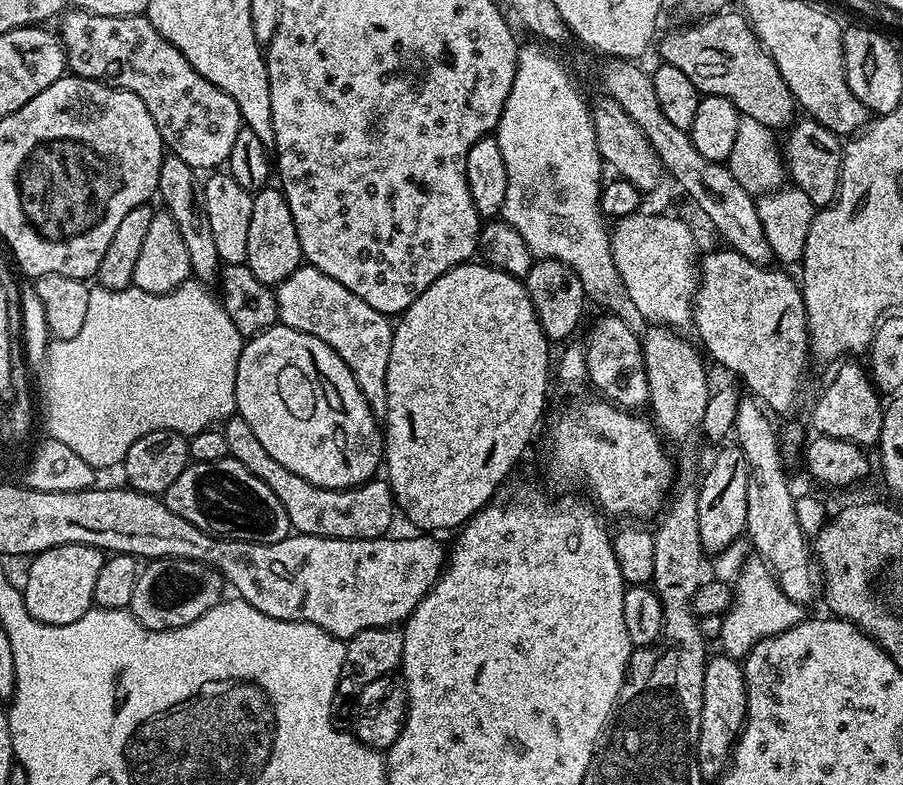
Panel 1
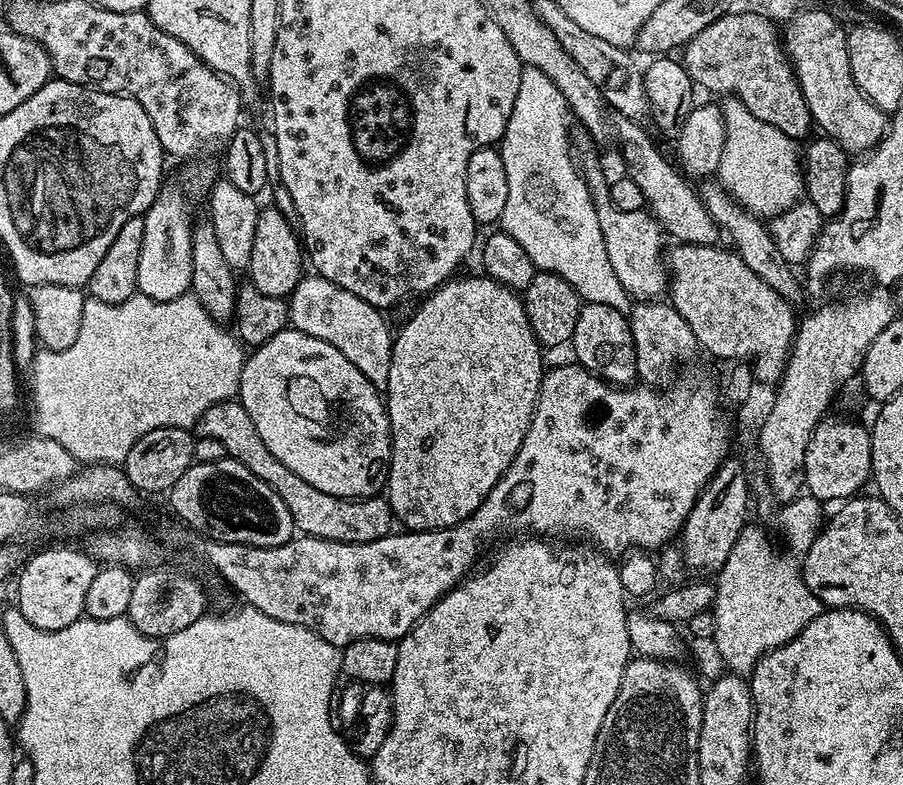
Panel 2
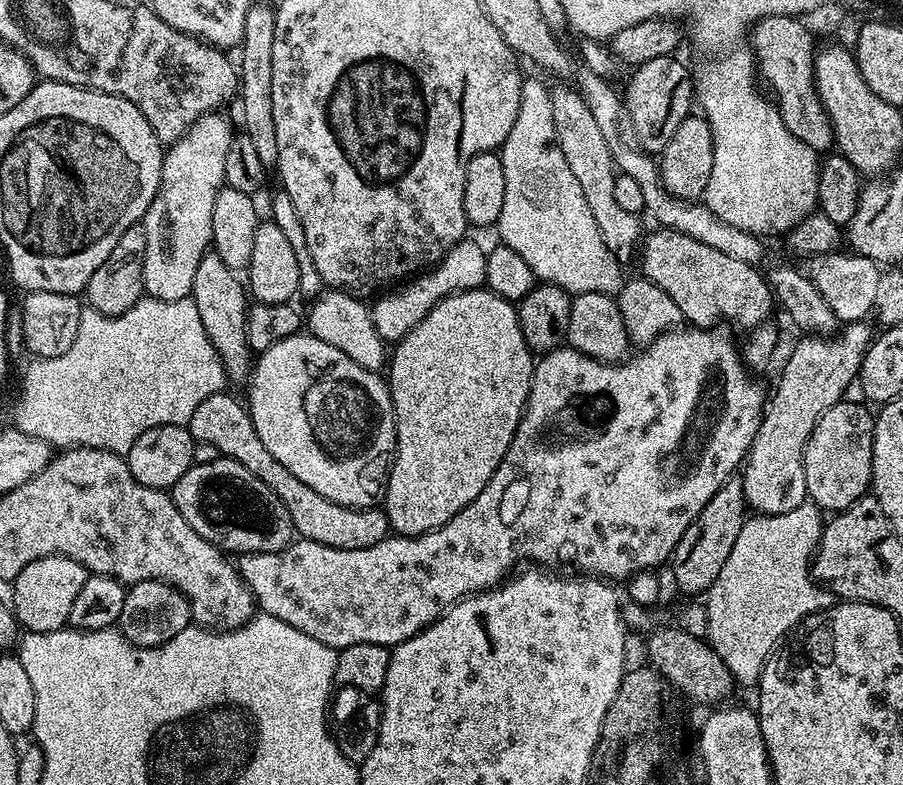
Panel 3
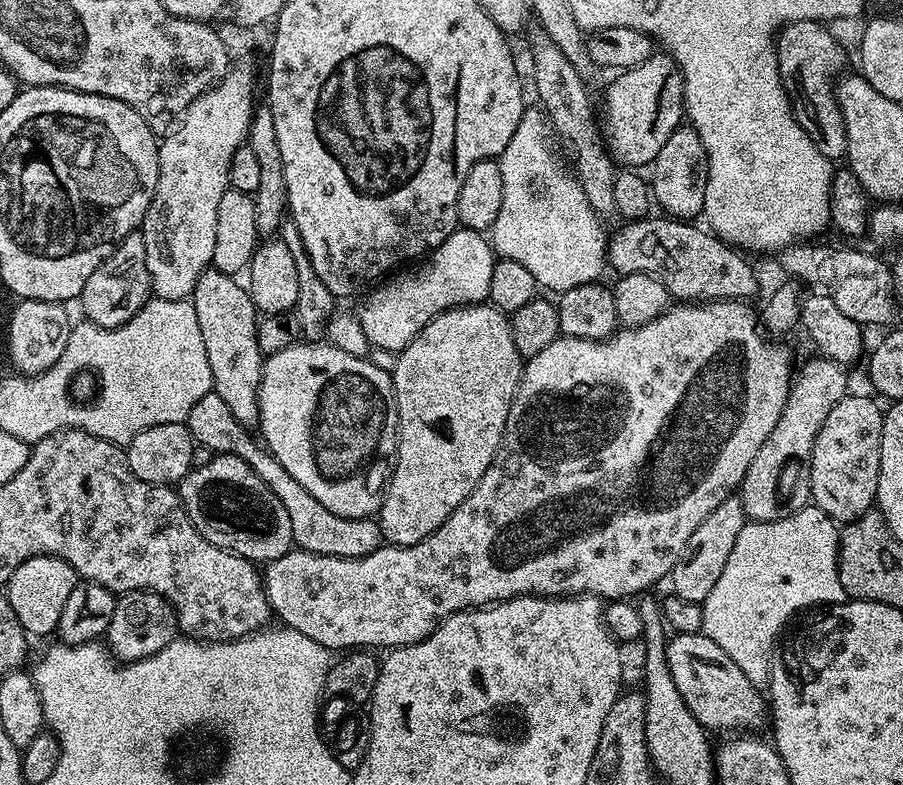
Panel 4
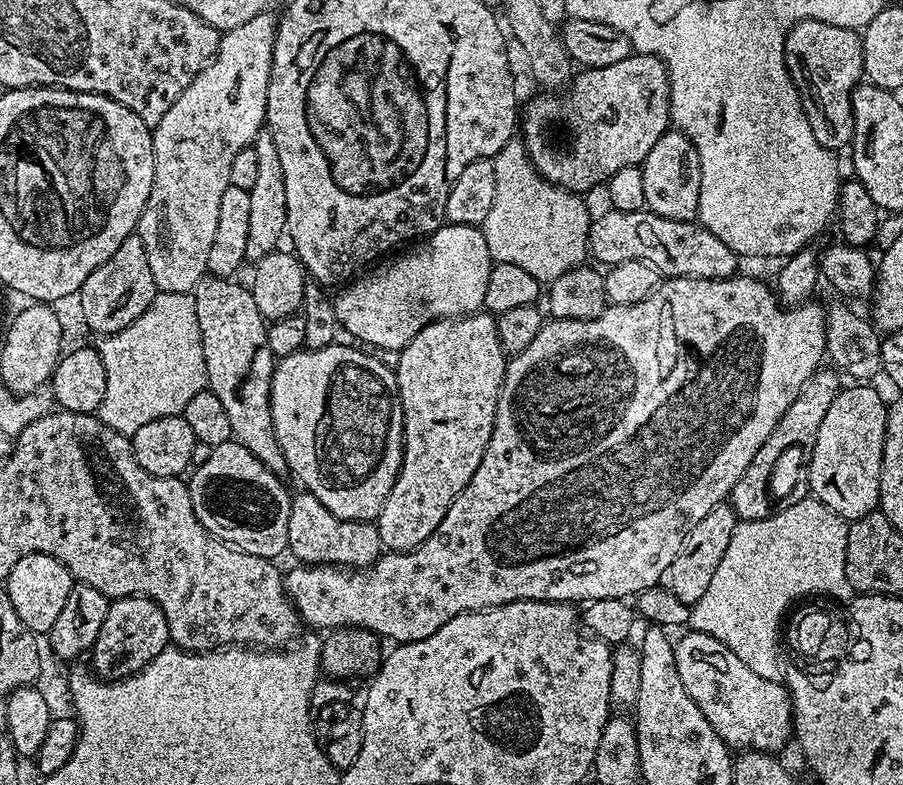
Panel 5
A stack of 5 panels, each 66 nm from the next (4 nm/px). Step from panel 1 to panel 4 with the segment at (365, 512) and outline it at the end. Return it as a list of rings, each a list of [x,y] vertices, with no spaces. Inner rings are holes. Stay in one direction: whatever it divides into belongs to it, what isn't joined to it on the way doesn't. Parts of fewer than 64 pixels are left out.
[[[213,390],[206,394],[194,405],[194,410],[190,410],[186,421],[192,439],[202,448],[208,448],[214,454],[231,454],[240,456],[242,462],[246,462],[266,482],[266,486],[277,498],[286,506],[286,514],[290,514],[290,526],[292,527],[292,542],[299,551],[313,552],[323,556],[345,556],[354,558],[355,556],[365,556],[381,547],[382,537],[380,526],[375,519],[346,518],[326,510],[306,486],[298,486],[290,474],[273,458],[272,453],[262,447],[261,441],[255,435],[251,436],[251,431],[246,430],[245,425],[234,418],[230,406],[222,402],[219,394]]]

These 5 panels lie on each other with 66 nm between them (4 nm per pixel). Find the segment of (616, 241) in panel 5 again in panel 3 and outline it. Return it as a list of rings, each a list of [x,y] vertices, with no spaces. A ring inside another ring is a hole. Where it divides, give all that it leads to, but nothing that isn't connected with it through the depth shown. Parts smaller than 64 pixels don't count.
[[[657,227],[643,237],[638,248],[640,268],[647,279],[674,298],[681,317],[692,326],[712,326],[723,316],[733,316],[746,330],[773,315],[774,297],[759,267],[739,261],[713,246],[688,237],[678,230]]]

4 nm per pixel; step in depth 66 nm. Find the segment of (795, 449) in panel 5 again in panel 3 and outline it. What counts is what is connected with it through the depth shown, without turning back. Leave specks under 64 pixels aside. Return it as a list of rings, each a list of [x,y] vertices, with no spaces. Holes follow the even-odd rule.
[[[848,322],[833,335],[808,334],[796,344],[788,356],[776,393],[771,393],[766,404],[760,429],[752,443],[752,449],[742,465],[744,498],[753,513],[762,516],[790,514],[808,500],[804,451],[818,418],[830,410],[839,400],[845,399],[848,387],[860,375],[860,367],[868,346],[874,339],[871,323]]]

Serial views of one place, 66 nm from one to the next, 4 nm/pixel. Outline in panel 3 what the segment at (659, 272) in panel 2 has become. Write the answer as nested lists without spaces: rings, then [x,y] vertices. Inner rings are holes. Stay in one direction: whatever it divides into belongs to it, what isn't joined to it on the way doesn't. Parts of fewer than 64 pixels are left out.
[[[569,88],[551,89],[556,145],[562,150],[578,186],[582,186],[586,206],[590,206],[590,214],[594,214],[594,222],[598,222],[598,231],[602,233],[602,242],[606,242],[617,260],[627,262],[631,256],[633,259],[642,240],[641,217],[618,206],[614,198],[614,182],[618,169],[610,154],[610,146],[606,146],[606,137],[598,127],[598,122],[594,122],[594,114],[590,114],[590,106],[586,106],[583,96],[579,91]]]

